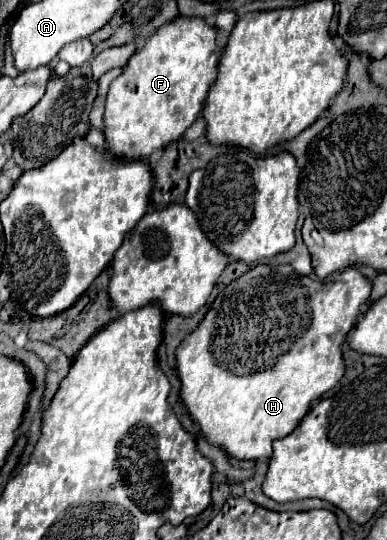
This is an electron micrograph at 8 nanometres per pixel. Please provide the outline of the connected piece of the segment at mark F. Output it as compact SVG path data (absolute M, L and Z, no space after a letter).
M177 16L175 20L163 24L155 34L139 48L123 68L123 74L111 84L105 102L105 138L109 152L117 158L149 158L155 150L179 140L183 132L195 122L203 110L203 102L211 84L217 78L217 64L221 58L221 48L217 46L219 30L207 26L205 18L199 16Z

